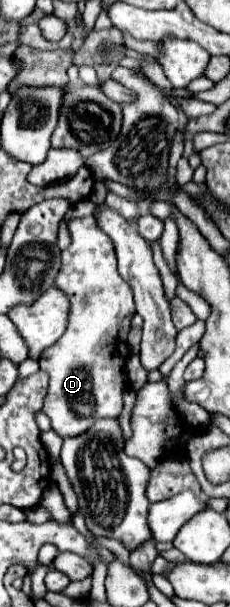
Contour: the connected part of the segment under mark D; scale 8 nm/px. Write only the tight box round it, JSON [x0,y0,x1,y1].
[38,215,136,437]

